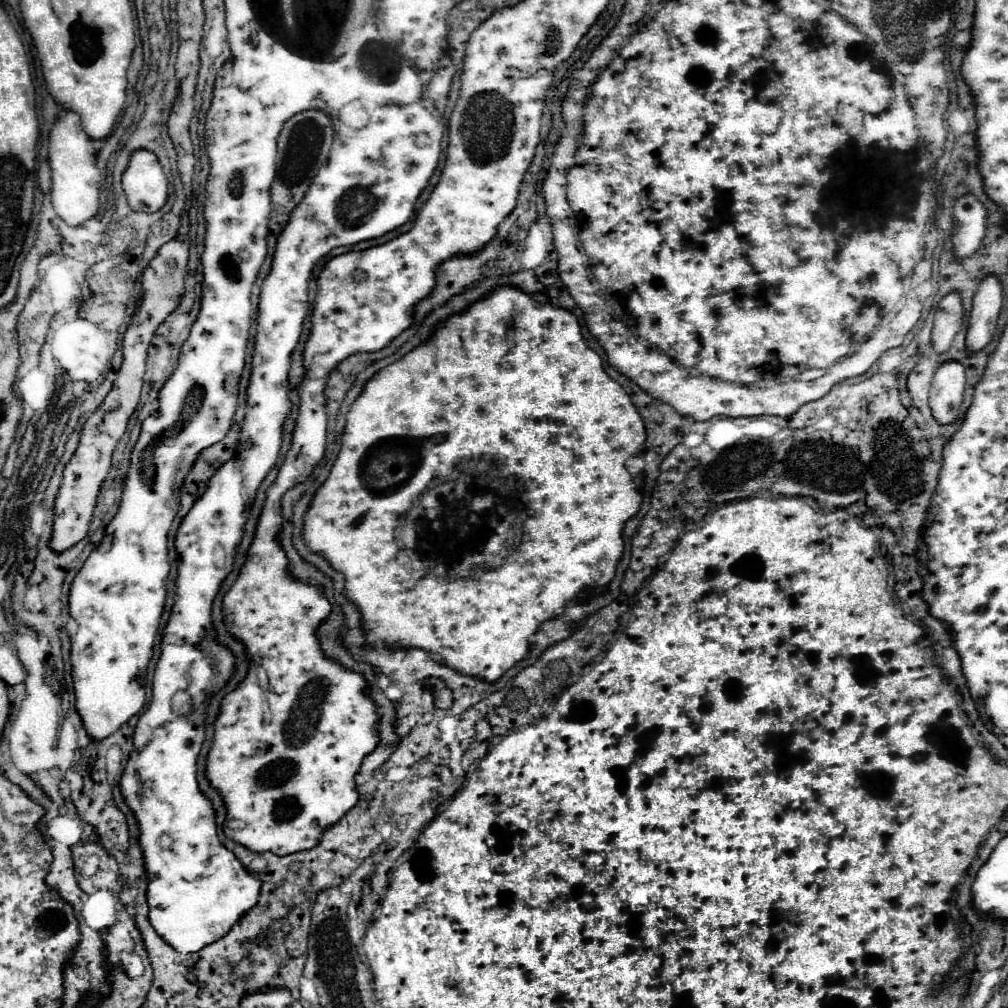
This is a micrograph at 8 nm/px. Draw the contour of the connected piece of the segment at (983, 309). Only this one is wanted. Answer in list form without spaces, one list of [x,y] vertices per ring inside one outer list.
[[[988,275],[988,279],[982,279],[974,303],[972,303],[972,313],[968,321],[968,331],[966,331],[966,349],[968,353],[982,351],[994,337],[996,325],[998,325],[998,315],[1002,307],[1002,291],[1000,283]]]

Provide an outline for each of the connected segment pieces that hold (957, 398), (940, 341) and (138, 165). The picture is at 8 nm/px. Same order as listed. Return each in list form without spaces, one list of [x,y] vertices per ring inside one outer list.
[[[944,363],[932,381],[930,411],[940,425],[950,425],[958,419],[966,385],[966,373],[960,363]]]
[[[948,293],[936,307],[934,327],[932,327],[932,349],[936,353],[946,353],[952,345],[954,335],[960,331],[964,319],[964,309],[960,295]]]
[[[144,149],[132,155],[130,165],[122,175],[122,187],[134,211],[154,213],[168,201],[166,175],[156,155]]]

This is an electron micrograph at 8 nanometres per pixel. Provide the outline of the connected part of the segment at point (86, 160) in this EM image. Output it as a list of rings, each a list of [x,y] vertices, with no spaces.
[[[66,113],[60,117],[50,131],[50,169],[52,169],[52,207],[58,217],[70,225],[80,227],[100,211],[100,171],[96,167],[96,155],[100,145],[84,133],[80,117]]]

